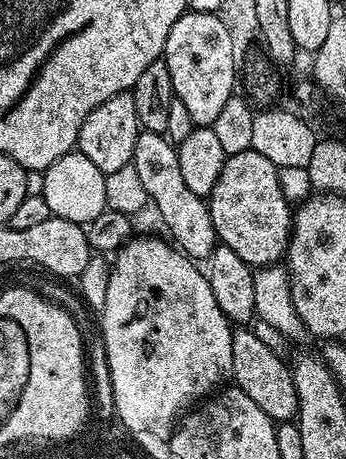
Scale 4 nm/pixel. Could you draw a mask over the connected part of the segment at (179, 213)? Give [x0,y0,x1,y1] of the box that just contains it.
[131,131,218,263]

